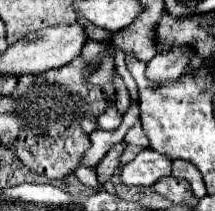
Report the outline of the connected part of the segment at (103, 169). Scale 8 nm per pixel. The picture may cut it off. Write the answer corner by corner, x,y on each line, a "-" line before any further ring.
119,143
119,145
115,145
105,157
103,157
103,161
95,167
95,173
97,173
97,183
99,183
99,187
97,189
93,189
95,193
97,191
103,191
103,185
113,177
113,173
119,169
119,157
121,157
121,151
125,149
125,145
123,143

